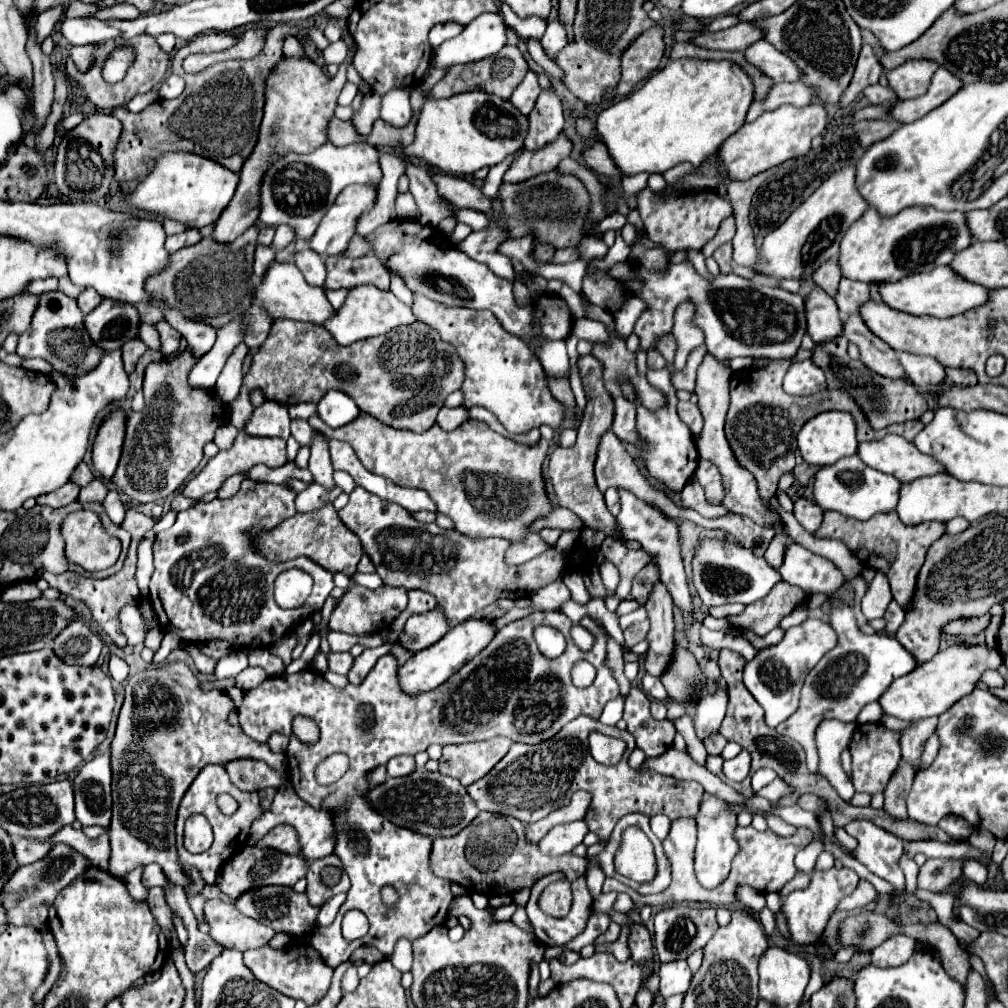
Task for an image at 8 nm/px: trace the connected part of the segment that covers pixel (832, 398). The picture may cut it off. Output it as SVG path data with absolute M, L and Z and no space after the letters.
M774 360L766 368L748 368L748 370L734 372L730 380L730 400L732 402L730 402L730 410L726 416L726 438L738 462L742 462L744 468L748 468L758 480L760 496L766 500L766 506L768 506L768 498L776 492L780 476L794 468L796 436L800 428L804 426L808 418L814 418L820 412L826 412L826 410L850 412L858 424L858 442L880 440L886 434L898 434L911 442L924 428L920 420L914 420L906 424L892 424L884 430L874 430L866 414L862 412L862 408L858 408L856 400L848 392L842 392L842 390L826 388L818 396L794 398L782 390L782 378L788 366L790 366L790 360Z

